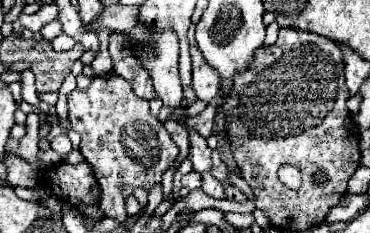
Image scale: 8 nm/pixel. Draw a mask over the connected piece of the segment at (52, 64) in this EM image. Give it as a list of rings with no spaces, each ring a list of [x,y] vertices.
[[[43,41],[43,53],[39,53],[39,61],[33,65],[33,73],[37,77],[37,93],[59,91],[65,77],[71,73],[73,63],[85,53],[83,45],[75,45],[69,51],[57,53],[53,51],[49,41]]]

